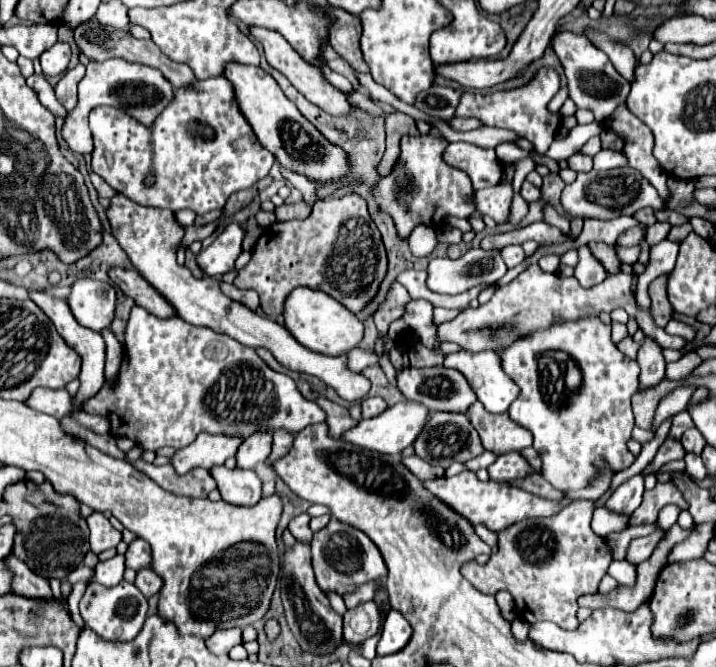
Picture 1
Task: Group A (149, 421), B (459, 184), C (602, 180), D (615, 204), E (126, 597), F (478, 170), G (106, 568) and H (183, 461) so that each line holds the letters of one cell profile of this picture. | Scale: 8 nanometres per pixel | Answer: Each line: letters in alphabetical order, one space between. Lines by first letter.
A
B
C D
E
F
G
H

